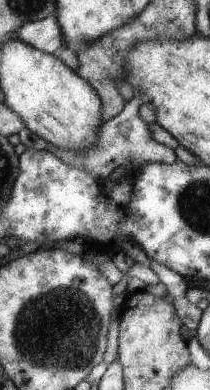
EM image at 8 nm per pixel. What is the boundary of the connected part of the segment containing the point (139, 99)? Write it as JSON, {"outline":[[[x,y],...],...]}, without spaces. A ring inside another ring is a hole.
{"outline":[[[134,93],[114,117],[103,122],[96,146],[87,151],[80,151],[79,153],[66,151],[44,141],[25,127],[17,133],[17,136],[19,137],[20,143],[26,149],[53,153],[66,165],[86,170],[88,173],[98,177],[107,177],[114,168],[121,165],[129,165],[134,171],[134,169],[146,162],[171,164],[177,160],[175,153],[169,147],[151,140],[148,130],[149,126],[139,116],[138,106],[143,102],[144,98],[139,93]]]}

